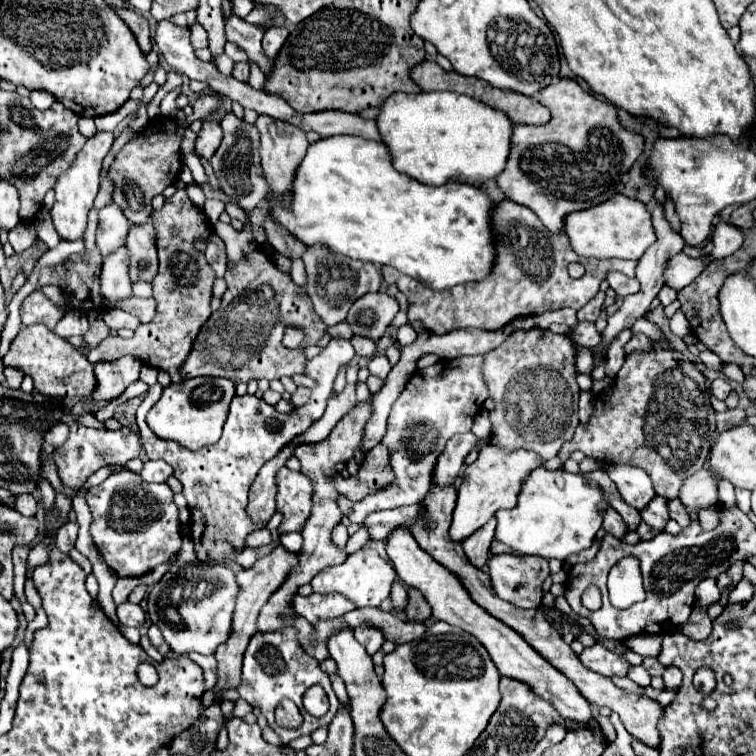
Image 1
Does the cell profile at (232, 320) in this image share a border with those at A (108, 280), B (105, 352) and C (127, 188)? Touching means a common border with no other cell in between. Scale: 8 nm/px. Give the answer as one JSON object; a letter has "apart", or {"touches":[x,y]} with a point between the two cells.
{"A":"apart","B":{"touches":[191,346]},"C":"apart"}

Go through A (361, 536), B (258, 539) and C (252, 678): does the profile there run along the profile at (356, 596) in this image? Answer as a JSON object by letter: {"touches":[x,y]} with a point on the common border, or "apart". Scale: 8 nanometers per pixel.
{"A":{"touches":[358,548]},"B":"apart","C":"apart"}

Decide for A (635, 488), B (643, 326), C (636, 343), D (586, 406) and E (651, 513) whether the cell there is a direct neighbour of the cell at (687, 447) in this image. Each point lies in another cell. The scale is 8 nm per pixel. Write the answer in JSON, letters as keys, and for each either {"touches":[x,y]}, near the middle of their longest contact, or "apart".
{"A":{"touches":[642,469]},"B":{"touches":[662,344]},"C":{"touches":[641,350]},"D":{"touches":[592,413]},"E":{"touches":[662,496]}}

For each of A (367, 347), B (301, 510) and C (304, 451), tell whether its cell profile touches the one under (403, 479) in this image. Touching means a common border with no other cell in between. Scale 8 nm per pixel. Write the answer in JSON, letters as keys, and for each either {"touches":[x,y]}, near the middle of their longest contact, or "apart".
{"A":"apart","B":"apart","C":{"touches":[338,505]}}

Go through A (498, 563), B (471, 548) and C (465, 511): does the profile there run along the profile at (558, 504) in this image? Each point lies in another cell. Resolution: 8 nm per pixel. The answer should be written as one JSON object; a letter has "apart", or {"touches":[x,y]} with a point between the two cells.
{"A":{"touches":[536,556]},"B":{"touches":[495,527]},"C":{"touches":[519,491]}}

